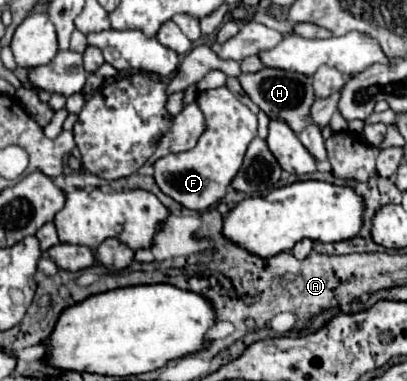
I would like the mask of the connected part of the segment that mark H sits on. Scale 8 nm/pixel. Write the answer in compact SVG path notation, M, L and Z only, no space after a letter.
M261 69L257 73L241 73L239 75L239 83L243 87L243 91L251 97L251 101L265 111L271 119L283 119L297 135L303 131L303 127L307 125L307 113L309 107L315 101L315 93L313 93L313 85L309 81L307 75L299 75L299 73L291 73L291 71L283 71L283 69Z

